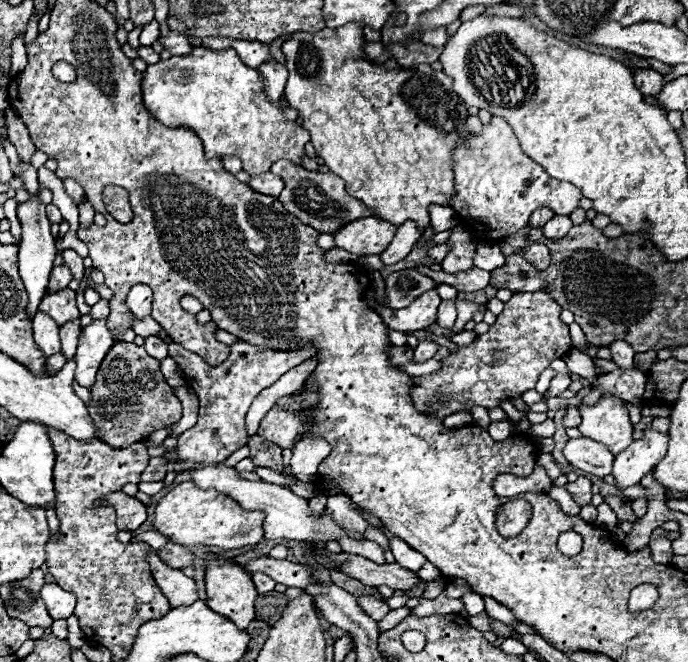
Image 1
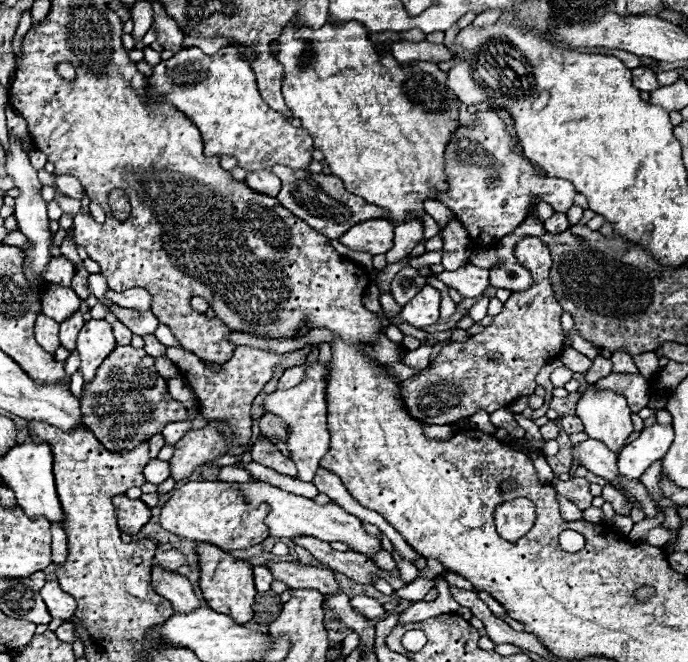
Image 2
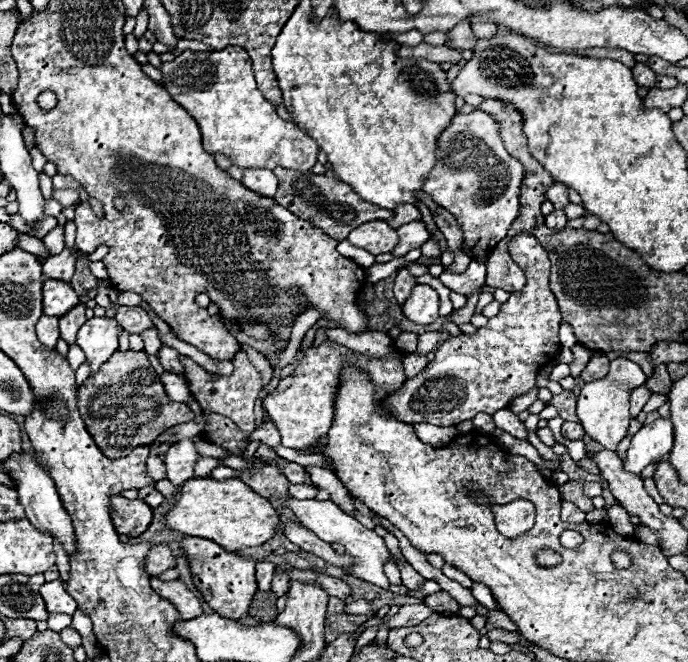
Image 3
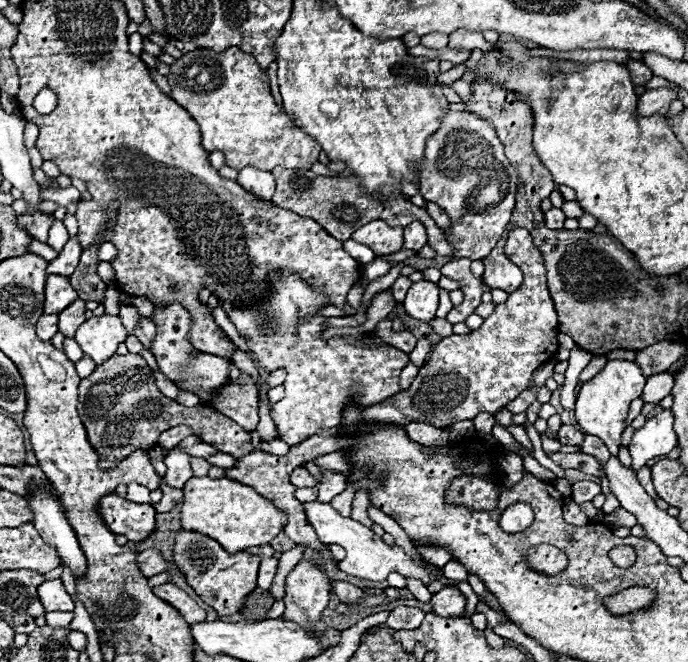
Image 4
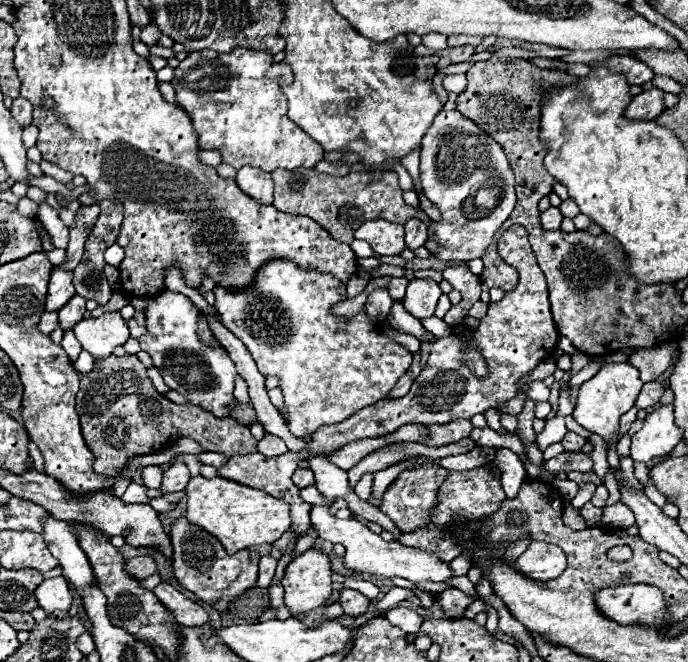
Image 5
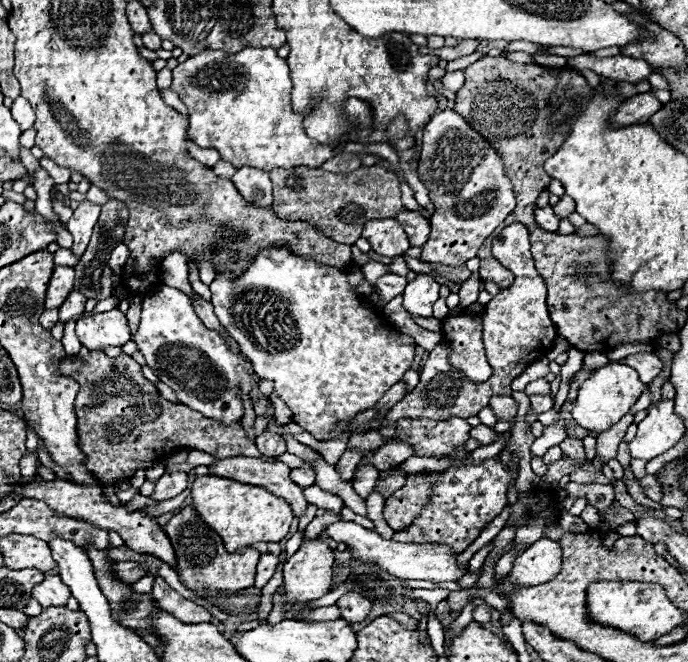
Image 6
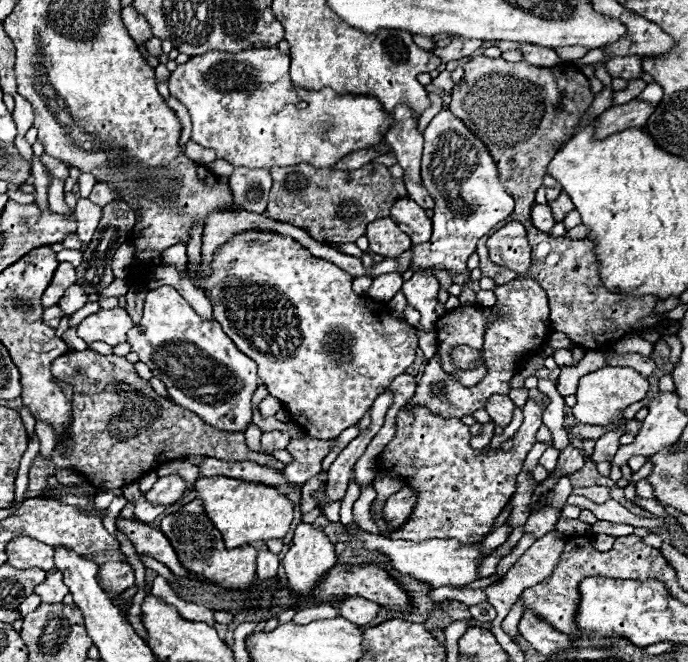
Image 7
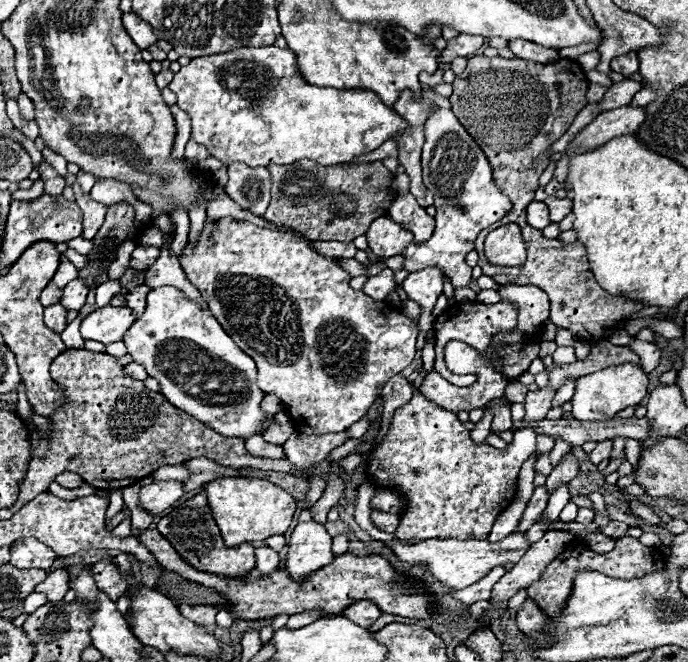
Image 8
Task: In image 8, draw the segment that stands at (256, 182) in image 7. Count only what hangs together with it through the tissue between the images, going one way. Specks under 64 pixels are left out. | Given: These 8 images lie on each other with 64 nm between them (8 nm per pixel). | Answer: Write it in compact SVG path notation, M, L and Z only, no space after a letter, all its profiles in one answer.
M246 164L228 166L226 194L256 216L262 216L270 204L270 172L266 168L250 168Z

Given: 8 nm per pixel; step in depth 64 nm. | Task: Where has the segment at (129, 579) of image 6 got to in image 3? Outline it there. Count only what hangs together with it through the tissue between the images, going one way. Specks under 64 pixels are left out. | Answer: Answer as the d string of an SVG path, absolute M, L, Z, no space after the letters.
M152 546L148 550L148 556L146 556L146 568L148 568L148 574L150 576L158 576L160 572L168 570L168 568L174 568L176 566L176 556L172 554L172 550L168 546Z

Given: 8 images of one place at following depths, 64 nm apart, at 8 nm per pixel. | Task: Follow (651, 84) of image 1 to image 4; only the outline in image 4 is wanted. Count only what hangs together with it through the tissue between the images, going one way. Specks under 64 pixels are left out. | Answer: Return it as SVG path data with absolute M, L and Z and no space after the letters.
M630 58L624 66L628 68L632 82L638 84L638 86L644 86L644 84L654 76L652 70L650 70L648 66L644 66L644 62L640 62L640 60L632 60L632 58Z

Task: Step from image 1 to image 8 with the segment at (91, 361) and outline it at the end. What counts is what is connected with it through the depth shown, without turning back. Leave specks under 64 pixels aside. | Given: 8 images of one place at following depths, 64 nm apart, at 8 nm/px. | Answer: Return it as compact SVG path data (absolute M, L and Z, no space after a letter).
M104 306L82 320L80 334L84 340L96 340L102 344L118 342L134 320L136 314L126 306Z

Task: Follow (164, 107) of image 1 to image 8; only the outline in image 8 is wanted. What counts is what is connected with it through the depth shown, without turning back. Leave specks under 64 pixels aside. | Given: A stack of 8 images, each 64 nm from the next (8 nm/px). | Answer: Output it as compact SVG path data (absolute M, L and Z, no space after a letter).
M240 48L236 52L232 50L194 58L188 66L182 66L180 72L174 74L168 88L176 94L178 106L192 120L192 138L198 144L204 144L210 156L218 158L226 166L234 162L244 162L250 166L292 164L302 158L316 160L322 166L344 164L356 156L374 152L386 140L408 128L408 122L392 108L384 106L372 90L336 90L308 84L298 70L296 54L288 48Z

